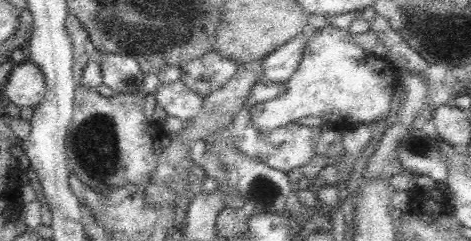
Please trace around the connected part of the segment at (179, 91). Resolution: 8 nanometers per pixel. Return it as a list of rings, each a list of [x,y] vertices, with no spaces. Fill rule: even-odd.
[[[180,79],[173,83],[158,84],[153,94],[167,116],[184,122],[195,119],[203,107],[204,97],[191,91]]]

